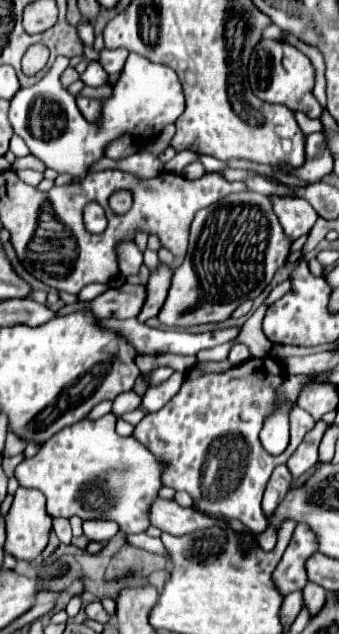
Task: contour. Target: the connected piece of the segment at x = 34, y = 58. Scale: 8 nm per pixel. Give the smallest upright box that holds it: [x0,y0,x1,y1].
[23,44,49,76]

